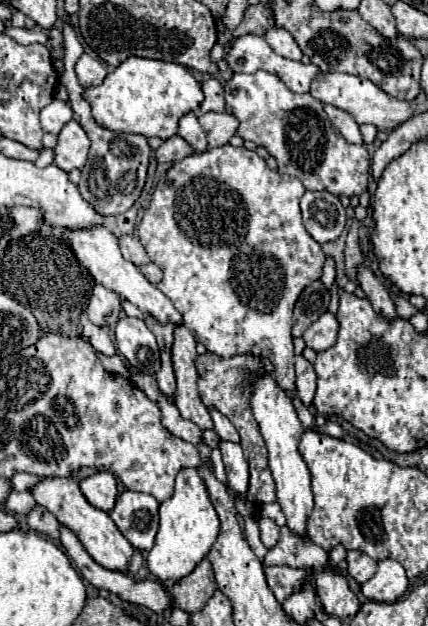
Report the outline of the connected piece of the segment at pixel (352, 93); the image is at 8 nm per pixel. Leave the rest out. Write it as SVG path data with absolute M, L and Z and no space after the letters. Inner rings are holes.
M318 73L312 81L310 95L314 95L318 101L334 105L338 109L344 109L354 117L356 123L372 123L378 129L394 129L406 119L412 117L412 107L408 101L394 99L386 95L380 87L376 87L370 79L348 75L348 73Z

